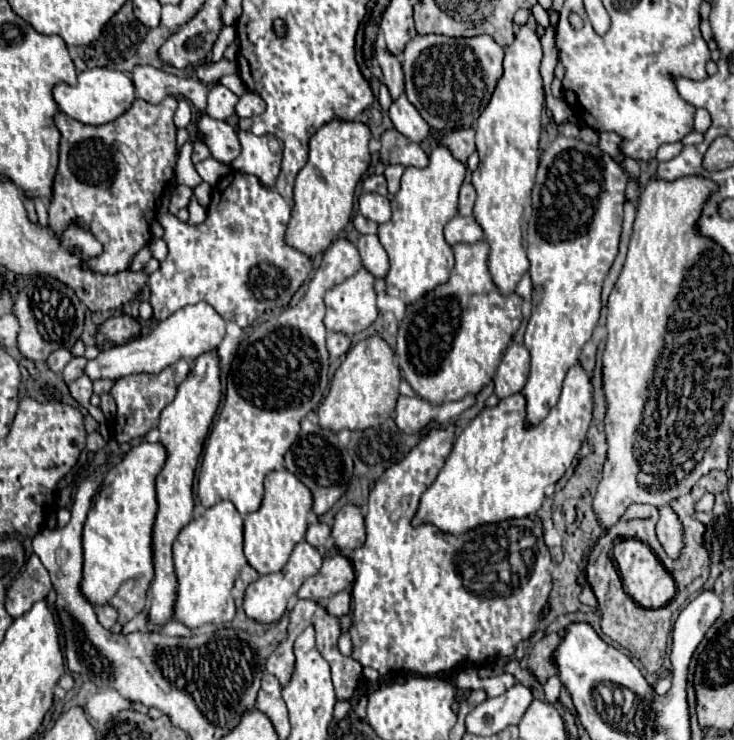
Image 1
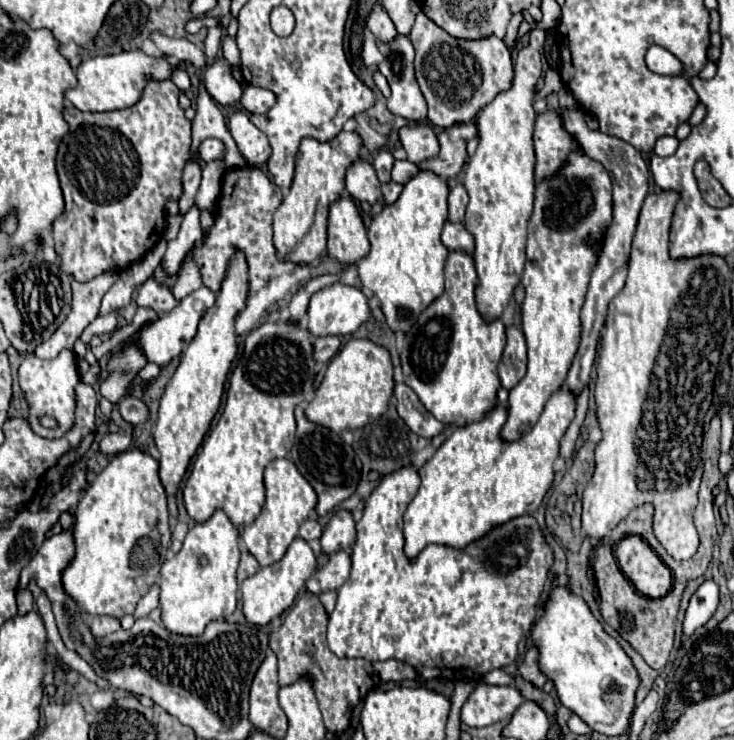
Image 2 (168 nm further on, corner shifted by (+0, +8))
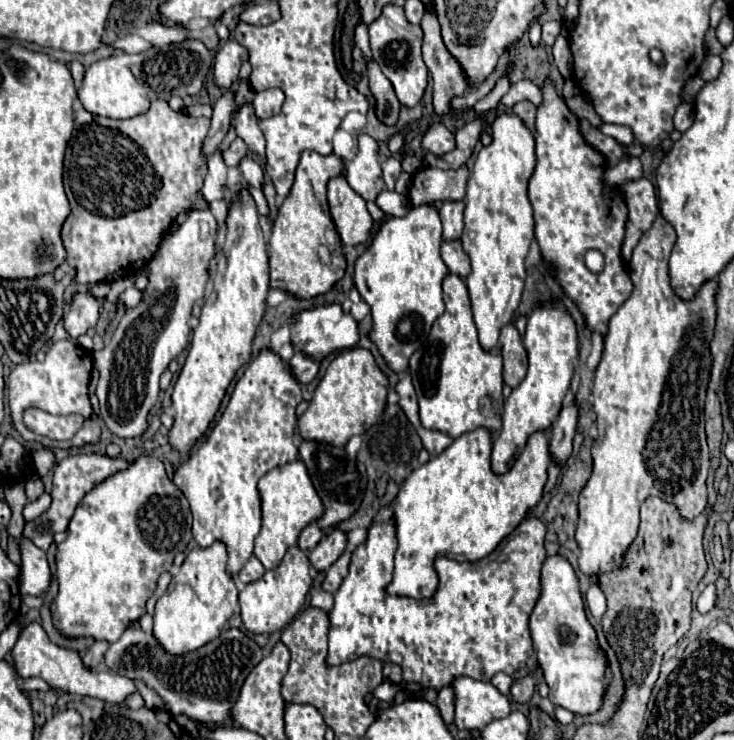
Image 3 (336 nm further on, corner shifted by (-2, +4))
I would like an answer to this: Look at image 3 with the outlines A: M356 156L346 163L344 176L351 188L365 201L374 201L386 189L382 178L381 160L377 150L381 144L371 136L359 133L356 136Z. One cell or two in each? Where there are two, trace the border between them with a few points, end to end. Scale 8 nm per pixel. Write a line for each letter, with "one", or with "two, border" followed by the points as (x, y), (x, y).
A: one

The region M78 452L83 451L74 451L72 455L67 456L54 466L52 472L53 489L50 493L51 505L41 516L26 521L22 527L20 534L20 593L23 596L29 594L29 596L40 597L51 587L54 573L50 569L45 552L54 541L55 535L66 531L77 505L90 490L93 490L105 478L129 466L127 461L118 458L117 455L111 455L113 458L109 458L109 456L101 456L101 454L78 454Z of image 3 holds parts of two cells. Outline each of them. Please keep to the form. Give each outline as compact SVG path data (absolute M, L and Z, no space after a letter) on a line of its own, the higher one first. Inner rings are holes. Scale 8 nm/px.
M74 451L72 455L67 456L54 466L52 472L53 489L50 493L52 498L51 505L41 516L26 521L22 527L20 539L30 540L40 550L47 551L54 541L55 535L66 531L77 505L81 503L81 500L90 490L93 490L105 478L129 466L127 461L118 458L117 455L111 455L113 458L109 458L109 456L101 456L101 454L78 454L78 452L83 451Z
M30 540L20 541L20 593L40 597L51 587L53 571L48 564L46 551Z

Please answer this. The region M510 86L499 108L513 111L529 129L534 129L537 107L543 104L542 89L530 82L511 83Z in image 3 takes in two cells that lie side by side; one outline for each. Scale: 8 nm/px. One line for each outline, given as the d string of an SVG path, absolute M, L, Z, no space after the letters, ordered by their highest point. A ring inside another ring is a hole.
M530 82L511 83L511 88L507 94L501 98L499 108L503 110L511 110L515 104L522 101L528 101L535 107L543 104L543 92L541 88Z
M528 101L518 102L512 107L511 111L517 114L529 129L534 129L537 113L537 107L534 104L528 103Z

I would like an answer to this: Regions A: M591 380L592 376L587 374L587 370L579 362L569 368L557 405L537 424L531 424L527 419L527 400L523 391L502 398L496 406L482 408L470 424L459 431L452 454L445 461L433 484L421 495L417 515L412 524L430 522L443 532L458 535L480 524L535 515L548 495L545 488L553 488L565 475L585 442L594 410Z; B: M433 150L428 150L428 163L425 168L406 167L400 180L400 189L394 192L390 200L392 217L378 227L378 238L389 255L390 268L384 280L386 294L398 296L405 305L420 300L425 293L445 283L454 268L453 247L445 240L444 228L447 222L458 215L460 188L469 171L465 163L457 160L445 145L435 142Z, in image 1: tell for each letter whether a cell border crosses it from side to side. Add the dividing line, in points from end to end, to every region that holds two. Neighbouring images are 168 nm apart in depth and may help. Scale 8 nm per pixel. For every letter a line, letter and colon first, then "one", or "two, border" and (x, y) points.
A: one
B: one

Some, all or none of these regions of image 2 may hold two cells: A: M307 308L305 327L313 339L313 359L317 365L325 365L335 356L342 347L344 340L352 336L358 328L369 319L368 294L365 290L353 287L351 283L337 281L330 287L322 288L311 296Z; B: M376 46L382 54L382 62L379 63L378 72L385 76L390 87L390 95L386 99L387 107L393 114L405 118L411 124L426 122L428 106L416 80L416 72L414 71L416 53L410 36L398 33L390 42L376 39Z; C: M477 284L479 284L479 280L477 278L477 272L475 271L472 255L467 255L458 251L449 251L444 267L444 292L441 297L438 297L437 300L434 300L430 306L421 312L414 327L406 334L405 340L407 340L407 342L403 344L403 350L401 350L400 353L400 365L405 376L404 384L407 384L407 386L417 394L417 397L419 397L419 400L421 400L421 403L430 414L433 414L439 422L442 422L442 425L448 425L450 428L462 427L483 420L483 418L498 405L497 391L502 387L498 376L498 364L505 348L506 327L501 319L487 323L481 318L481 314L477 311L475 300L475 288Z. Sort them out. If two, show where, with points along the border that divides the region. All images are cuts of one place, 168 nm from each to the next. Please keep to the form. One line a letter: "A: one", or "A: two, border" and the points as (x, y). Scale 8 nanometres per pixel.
A: two, border (314, 337), (336, 335), (343, 338)
B: one
C: one

